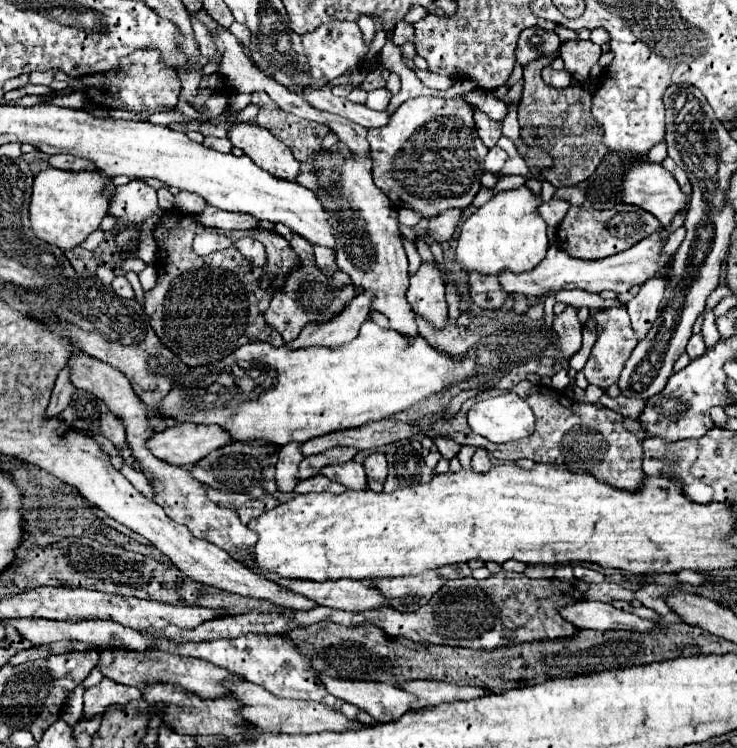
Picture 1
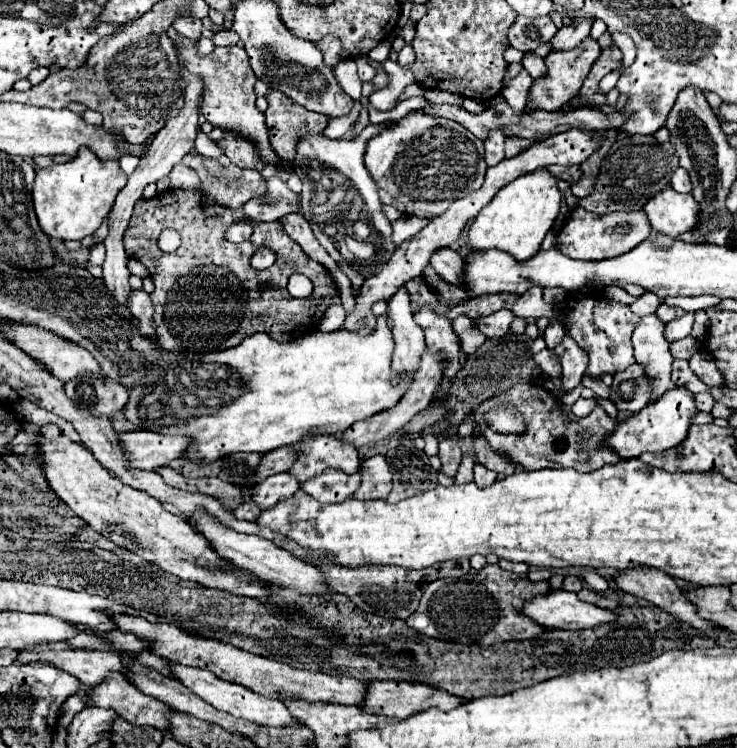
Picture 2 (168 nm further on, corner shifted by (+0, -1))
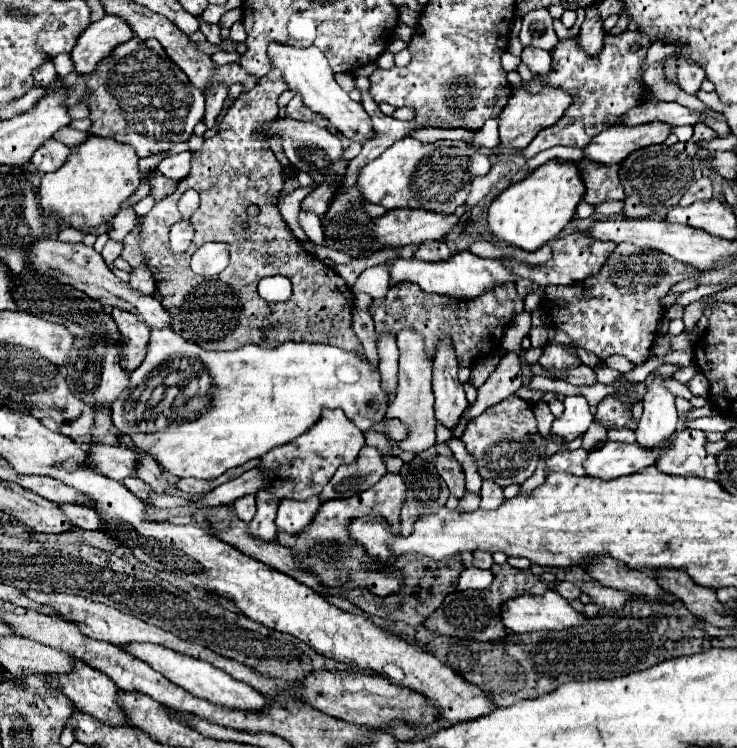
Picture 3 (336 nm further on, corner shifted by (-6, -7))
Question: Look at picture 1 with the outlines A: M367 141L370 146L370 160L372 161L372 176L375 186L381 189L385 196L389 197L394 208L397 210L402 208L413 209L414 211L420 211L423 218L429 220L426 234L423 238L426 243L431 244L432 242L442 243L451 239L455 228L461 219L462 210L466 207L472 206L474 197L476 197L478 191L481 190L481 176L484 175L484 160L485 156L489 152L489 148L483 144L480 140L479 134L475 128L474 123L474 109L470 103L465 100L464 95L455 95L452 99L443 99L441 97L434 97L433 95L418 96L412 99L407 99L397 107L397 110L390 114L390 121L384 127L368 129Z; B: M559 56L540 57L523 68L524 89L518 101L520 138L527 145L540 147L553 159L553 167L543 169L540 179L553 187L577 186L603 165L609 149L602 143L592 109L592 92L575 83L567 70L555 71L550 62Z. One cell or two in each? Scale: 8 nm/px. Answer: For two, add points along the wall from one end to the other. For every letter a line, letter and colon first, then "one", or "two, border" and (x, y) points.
A: two, border (462, 209), (449, 208), (429, 220)
B: two, border (549, 64), (541, 68), (541, 78), (546, 84), (555, 88), (565, 88), (573, 81)

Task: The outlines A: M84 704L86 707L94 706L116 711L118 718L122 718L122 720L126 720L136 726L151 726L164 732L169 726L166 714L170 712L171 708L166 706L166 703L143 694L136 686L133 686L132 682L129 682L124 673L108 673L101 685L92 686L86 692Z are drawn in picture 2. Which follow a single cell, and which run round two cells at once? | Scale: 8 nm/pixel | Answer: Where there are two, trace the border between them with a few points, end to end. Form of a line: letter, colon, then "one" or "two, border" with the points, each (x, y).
A: one

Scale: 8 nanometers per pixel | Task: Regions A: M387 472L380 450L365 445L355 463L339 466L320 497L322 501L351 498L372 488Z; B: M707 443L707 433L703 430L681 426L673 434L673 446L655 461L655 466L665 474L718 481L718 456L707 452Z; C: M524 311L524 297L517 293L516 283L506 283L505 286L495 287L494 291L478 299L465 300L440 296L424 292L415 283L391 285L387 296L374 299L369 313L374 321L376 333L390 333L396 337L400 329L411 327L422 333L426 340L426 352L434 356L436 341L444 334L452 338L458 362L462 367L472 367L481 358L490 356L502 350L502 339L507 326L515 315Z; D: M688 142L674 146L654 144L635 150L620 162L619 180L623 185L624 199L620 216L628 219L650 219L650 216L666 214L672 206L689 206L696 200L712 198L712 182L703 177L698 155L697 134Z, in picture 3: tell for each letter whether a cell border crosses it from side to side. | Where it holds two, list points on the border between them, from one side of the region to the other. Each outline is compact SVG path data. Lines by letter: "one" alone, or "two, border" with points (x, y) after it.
A: one
B: one
C: one
D: two, border (702, 177), (700, 176), (682, 194), (677, 201), (678, 204)

